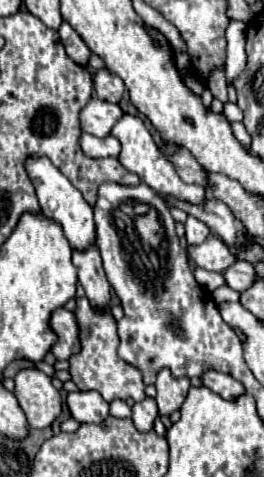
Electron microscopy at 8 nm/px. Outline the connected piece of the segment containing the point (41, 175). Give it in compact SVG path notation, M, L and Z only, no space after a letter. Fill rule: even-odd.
M29 156L25 160L25 170L29 180L35 186L41 210L51 216L53 220L57 220L63 228L65 238L69 240L71 248L75 250L83 250L89 244L95 242L95 222L93 222L93 208L85 202L85 198L81 196L81 192L51 164L51 160L47 156Z

